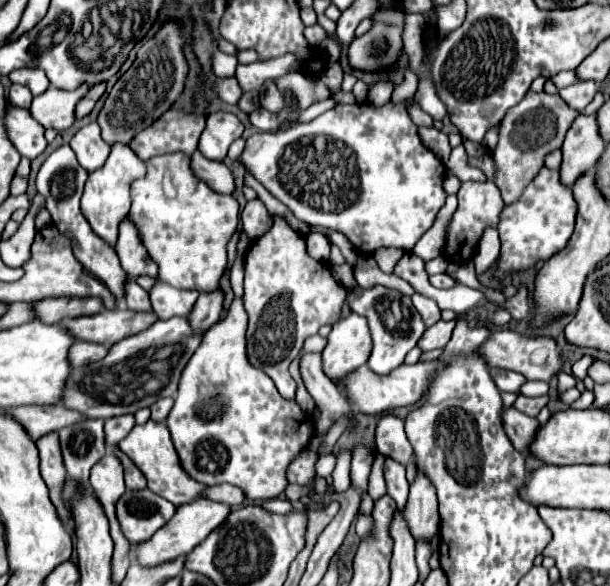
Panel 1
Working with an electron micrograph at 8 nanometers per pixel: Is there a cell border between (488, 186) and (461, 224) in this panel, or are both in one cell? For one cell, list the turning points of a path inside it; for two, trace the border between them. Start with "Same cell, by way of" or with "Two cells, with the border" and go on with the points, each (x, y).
Same cell, by way of (471, 207)

